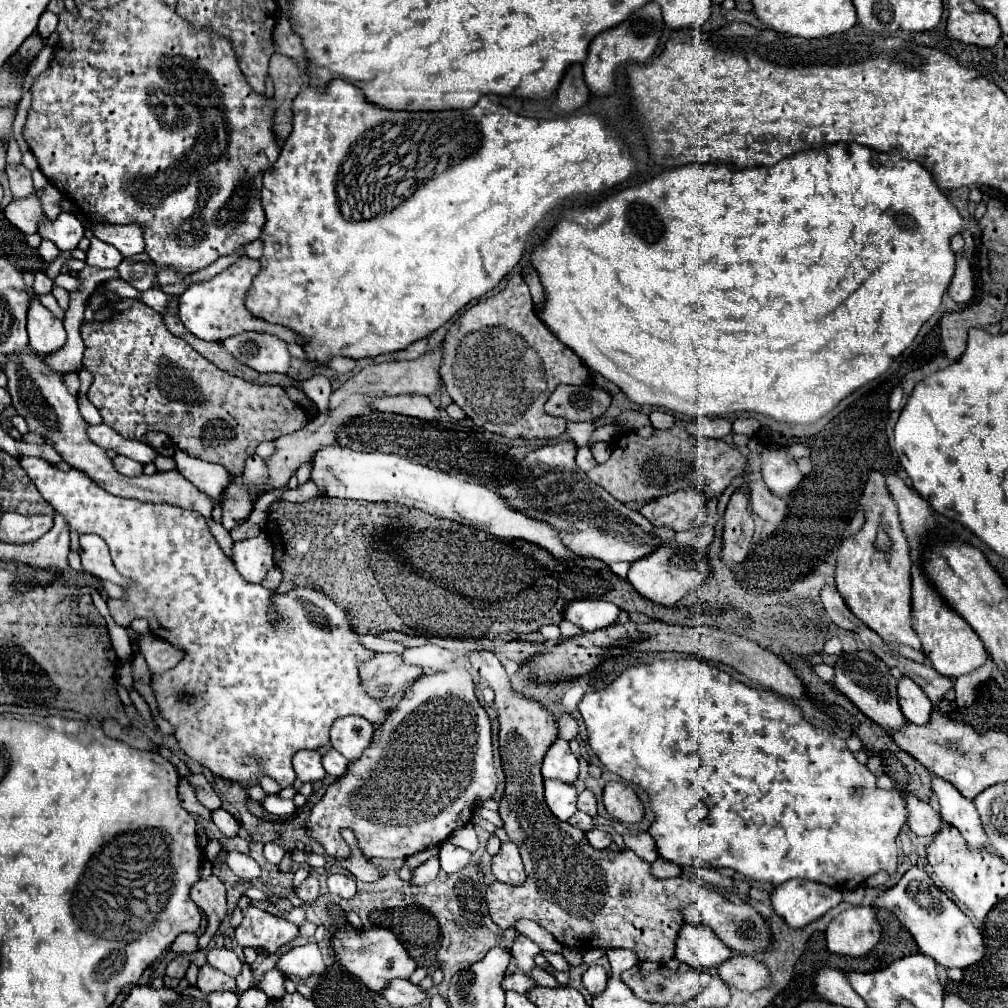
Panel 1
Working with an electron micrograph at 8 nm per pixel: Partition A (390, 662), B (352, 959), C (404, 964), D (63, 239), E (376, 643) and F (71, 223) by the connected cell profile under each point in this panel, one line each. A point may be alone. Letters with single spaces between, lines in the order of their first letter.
A
B C
D F
E

